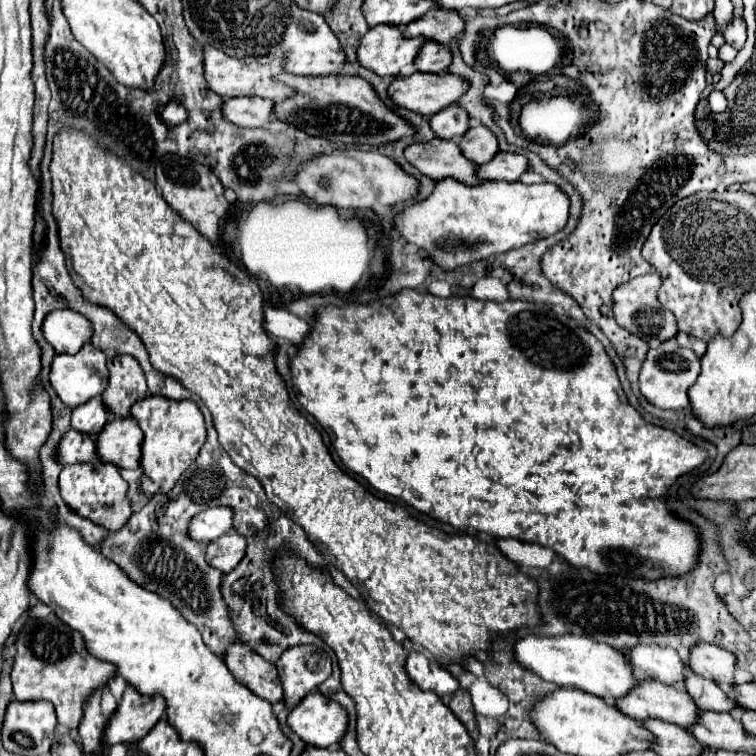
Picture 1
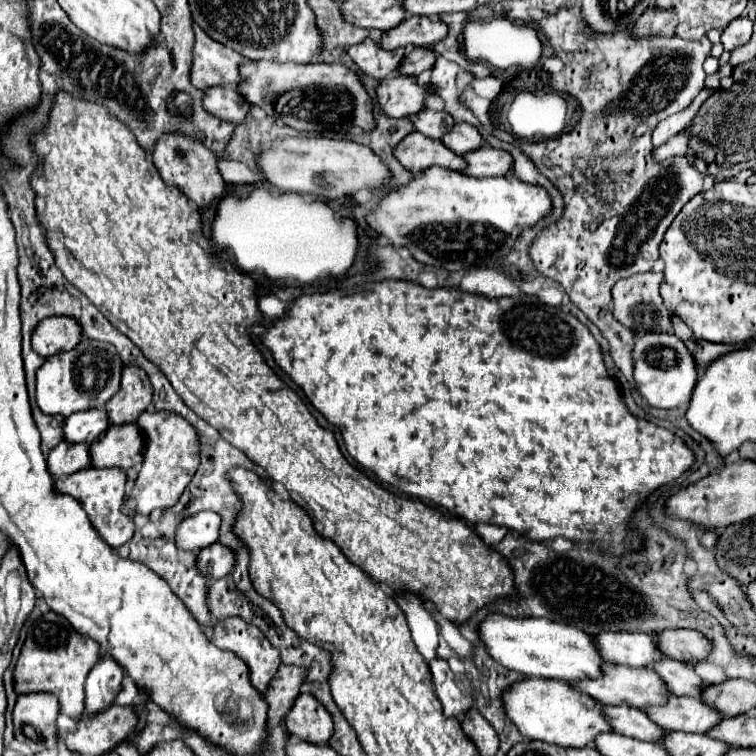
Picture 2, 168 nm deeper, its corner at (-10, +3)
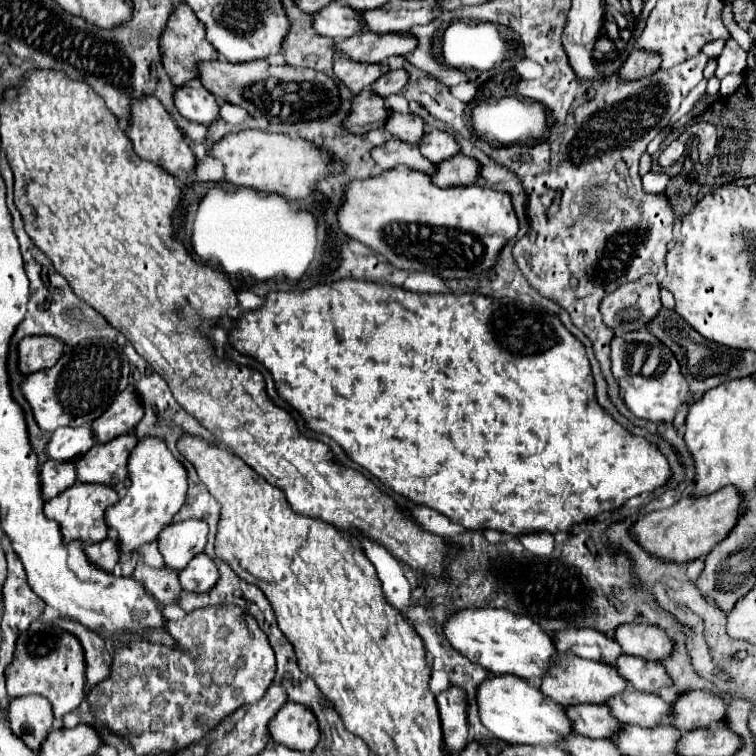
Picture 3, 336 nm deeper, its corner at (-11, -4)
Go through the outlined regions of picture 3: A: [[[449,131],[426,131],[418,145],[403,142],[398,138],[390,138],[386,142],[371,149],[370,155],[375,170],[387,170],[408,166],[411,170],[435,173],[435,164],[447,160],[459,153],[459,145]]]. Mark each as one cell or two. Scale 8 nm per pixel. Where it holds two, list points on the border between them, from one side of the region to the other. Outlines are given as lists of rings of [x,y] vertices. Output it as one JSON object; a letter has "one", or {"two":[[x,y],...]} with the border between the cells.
{"A":{"two":[[418,145],[418,150],[421,154],[434,164]]}}

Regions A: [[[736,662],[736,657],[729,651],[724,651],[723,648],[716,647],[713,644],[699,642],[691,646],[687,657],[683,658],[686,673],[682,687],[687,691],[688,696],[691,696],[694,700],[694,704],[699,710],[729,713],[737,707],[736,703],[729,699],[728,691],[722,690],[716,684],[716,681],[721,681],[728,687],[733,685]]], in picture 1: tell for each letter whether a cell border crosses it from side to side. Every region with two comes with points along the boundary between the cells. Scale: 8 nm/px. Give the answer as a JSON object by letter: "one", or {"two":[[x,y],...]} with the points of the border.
{"A":{"two":[[686,671],[690,670],[697,675],[708,677],[715,681]]}}

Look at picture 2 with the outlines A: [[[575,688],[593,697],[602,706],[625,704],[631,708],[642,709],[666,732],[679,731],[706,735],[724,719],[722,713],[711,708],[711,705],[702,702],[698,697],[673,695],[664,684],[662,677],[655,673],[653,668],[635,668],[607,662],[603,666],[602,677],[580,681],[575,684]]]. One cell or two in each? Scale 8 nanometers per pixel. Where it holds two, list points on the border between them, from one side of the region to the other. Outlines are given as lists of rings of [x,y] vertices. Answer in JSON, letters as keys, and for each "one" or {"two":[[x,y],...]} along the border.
{"A":{"two":[[672,694],[663,705],[649,707],[644,710]]}}

